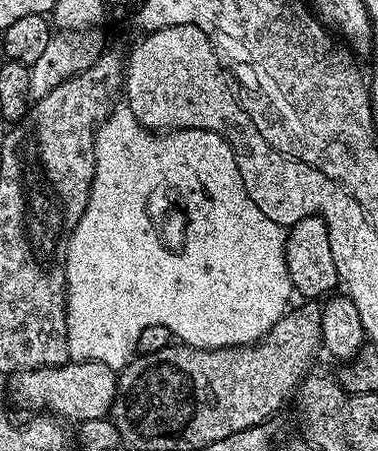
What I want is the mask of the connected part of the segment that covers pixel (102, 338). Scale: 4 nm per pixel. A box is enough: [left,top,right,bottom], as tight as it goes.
[65,105,294,369]

